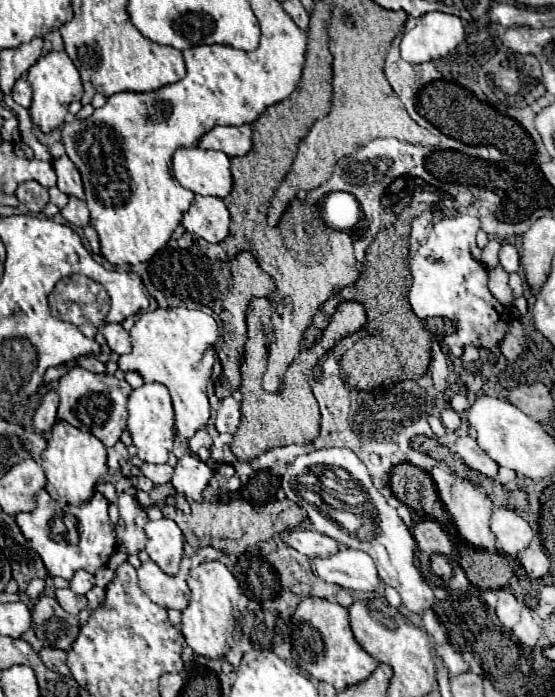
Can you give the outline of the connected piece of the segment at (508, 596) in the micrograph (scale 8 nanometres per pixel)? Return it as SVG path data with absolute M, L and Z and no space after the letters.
M501 588L497 602L497 616L501 624L505 628L513 628L519 622L519 612L521 612L521 604L517 602L517 598L507 588Z

